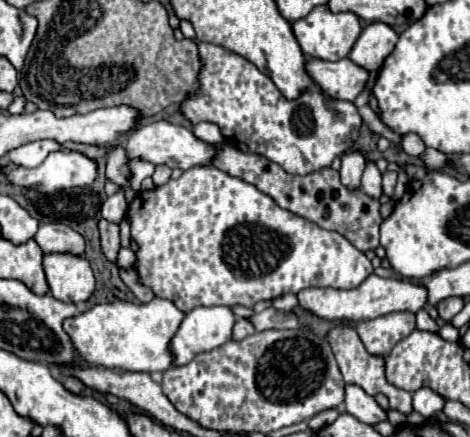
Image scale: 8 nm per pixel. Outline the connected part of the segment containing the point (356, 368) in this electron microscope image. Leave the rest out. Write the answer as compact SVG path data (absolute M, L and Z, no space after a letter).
M339 323L335 325L329 333L327 333L327 341L335 353L335 359L339 363L339 369L341 369L341 375L345 379L345 383L355 383L359 387L363 387L363 391L367 391L369 395L377 395L377 393L385 393L389 397L389 405L405 415L409 415L413 409L411 409L411 393L409 391L403 391L403 389L397 389L395 385L391 385L385 377L385 359L381 355L371 355L363 341L359 339L357 331L353 325L349 323Z

